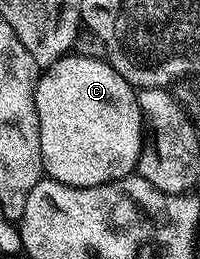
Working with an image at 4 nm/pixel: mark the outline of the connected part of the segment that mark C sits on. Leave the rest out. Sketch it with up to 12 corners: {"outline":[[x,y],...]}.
{"outline":[[76,53],[33,96],[48,178],[94,187],[136,172],[137,91]]}

